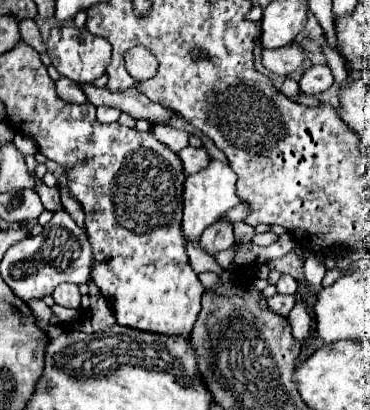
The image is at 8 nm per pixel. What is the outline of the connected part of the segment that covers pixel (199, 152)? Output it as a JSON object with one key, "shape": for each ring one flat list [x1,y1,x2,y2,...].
{"shape":[[187,146,185,150,181,150,181,152,177,152,179,156,181,156,181,160,183,160,183,168,185,168,185,172,187,174,195,174,195,172,199,172,201,168,207,168,209,166,209,152,205,150,205,148,193,148,193,146]]}

